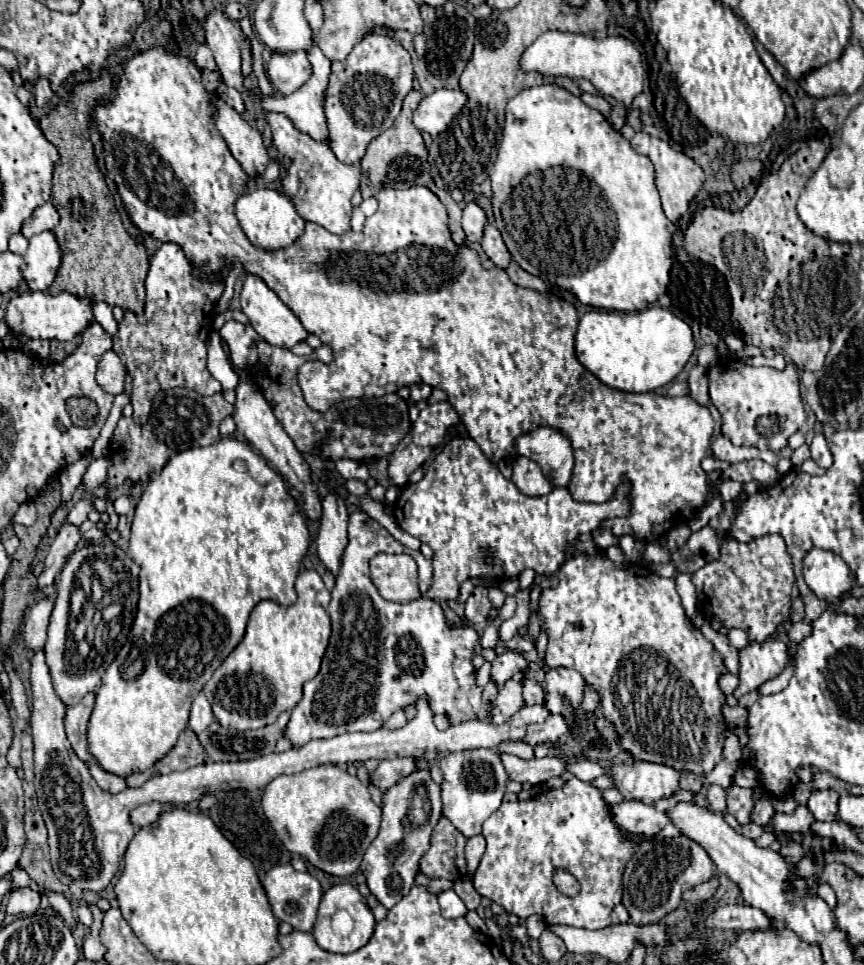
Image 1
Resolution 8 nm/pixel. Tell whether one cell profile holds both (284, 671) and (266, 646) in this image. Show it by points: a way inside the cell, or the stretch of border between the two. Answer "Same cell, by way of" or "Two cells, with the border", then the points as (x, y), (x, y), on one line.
Same cell, by way of (283, 652)

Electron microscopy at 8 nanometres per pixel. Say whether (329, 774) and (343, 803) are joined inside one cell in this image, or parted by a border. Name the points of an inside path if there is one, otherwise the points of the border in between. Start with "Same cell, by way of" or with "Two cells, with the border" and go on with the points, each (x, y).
Same cell, by way of (341, 795)

